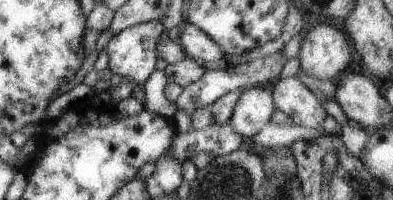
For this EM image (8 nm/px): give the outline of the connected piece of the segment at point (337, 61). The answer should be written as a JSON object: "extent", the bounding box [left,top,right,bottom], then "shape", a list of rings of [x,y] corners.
{"extent":[299,23,351,80],"shape":[[[317,23],[299,35],[299,72],[321,79],[337,80],[351,55],[345,32],[327,23]]]}

